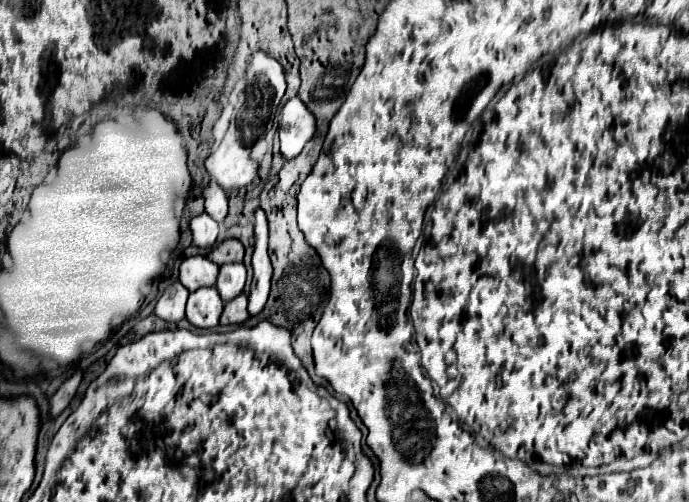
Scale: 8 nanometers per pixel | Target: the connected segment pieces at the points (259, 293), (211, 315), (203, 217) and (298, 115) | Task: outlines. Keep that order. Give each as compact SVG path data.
M261 208L255 210L255 252L253 252L253 288L249 294L249 314L257 316L271 290L271 278L273 278L273 264L269 258L269 226L267 226L267 216Z
M201 288L189 294L187 300L187 320L197 328L215 328L219 326L223 300L217 288Z
M199 214L191 220L191 232L193 232L193 244L199 248L211 248L217 240L219 226L209 214Z
M299 96L291 98L281 110L281 154L289 160L295 158L303 146L313 138L317 132L317 120L309 108L305 108Z

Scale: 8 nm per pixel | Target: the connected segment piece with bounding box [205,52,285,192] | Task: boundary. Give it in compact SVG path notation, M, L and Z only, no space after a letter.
M265 52L253 54L253 62L247 68L245 80L247 80L245 104L239 110L239 114L233 114L233 120L227 128L225 138L221 140L217 150L213 150L205 160L205 168L207 168L209 176L217 184L221 184L221 188L225 188L225 192L235 190L235 188L245 188L259 176L259 162L251 158L251 148L267 132L267 122L277 112L277 106L285 94L283 68L275 58L267 56Z

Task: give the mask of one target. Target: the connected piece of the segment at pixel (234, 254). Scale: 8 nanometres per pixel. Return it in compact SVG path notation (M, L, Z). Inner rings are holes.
M225 240L223 244L215 246L207 254L207 258L219 266L229 264L229 262L243 262L243 256L245 256L245 248L239 240Z

